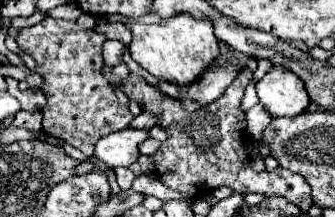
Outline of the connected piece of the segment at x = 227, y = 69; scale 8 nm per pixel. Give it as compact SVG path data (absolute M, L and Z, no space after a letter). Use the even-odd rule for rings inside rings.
M226 63L226 65L214 65L210 71L206 71L198 83L192 83L188 87L178 87L178 85L172 85L172 83L166 83L166 81L160 81L158 83L158 89L172 97L172 99L192 99L200 105L208 105L212 101L216 101L226 85L230 85L236 77L238 69L232 65L232 63Z

